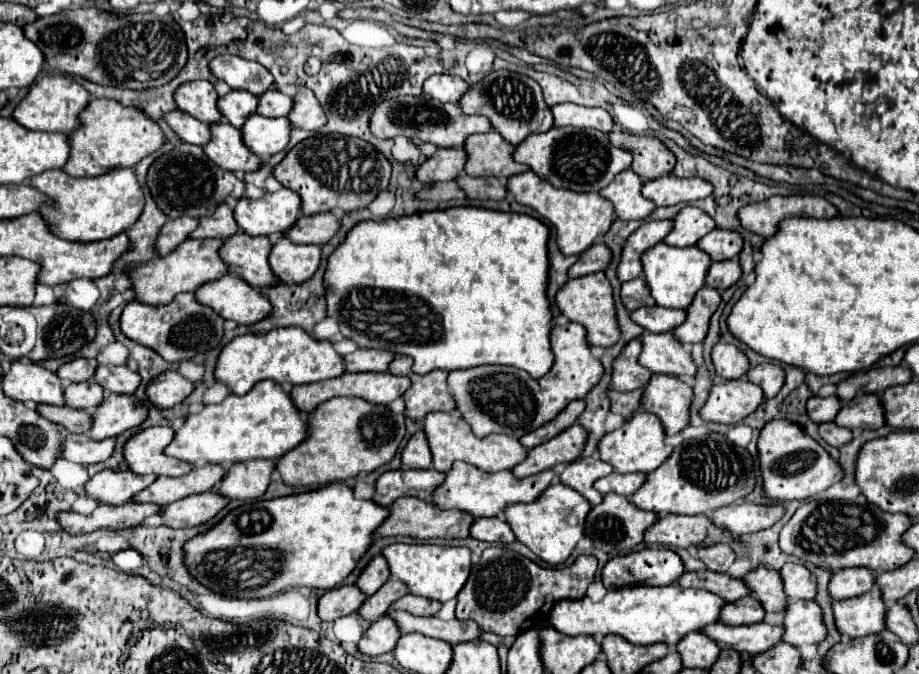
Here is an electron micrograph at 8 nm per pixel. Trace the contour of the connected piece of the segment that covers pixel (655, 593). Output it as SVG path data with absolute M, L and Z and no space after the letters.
M636 586L636 588L618 588L610 590L604 600L592 602L588 596L580 600L560 600L554 604L550 612L550 624L568 636L590 634L596 632L618 634L632 644L648 646L664 642L668 646L676 646L690 632L698 632L708 624L716 624L720 620L720 610L728 604L724 598L696 588L680 588L680 586Z

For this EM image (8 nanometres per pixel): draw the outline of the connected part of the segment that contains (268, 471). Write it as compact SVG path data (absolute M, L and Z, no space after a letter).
M248 460L248 462L238 462L230 468L228 476L216 486L216 490L230 500L254 500L260 498L268 484L270 476L276 468L276 460Z

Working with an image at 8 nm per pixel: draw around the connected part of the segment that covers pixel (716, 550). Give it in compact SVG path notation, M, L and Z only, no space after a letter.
M716 544L710 548L700 548L698 556L714 572L726 572L732 566L732 562L736 560L736 554L732 552L732 548L728 544Z

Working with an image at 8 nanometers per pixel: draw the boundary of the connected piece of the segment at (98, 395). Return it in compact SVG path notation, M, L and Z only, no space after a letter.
M88 380L86 384L68 384L64 390L64 398L72 408L94 410L96 406L100 406L100 400L104 400L104 388L100 388L96 380Z

